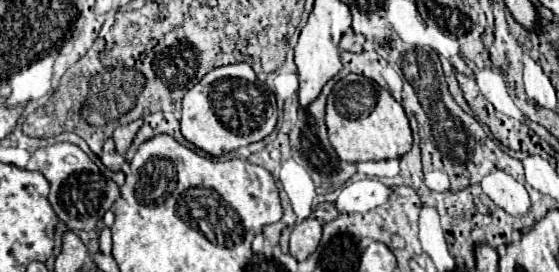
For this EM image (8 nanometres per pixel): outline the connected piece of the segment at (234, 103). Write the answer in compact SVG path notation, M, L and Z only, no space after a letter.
M232 64L210 70L194 88L184 94L182 100L182 136L196 148L222 156L240 146L248 146L266 138L278 118L276 98L272 90L258 80L250 64Z

